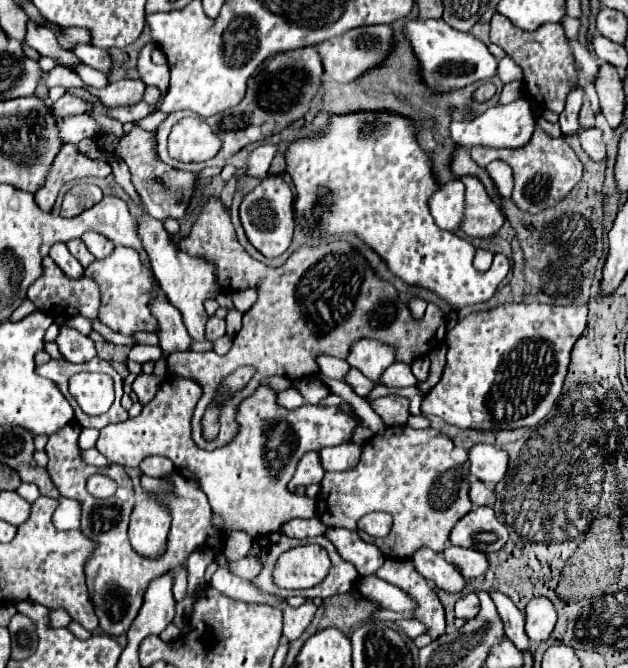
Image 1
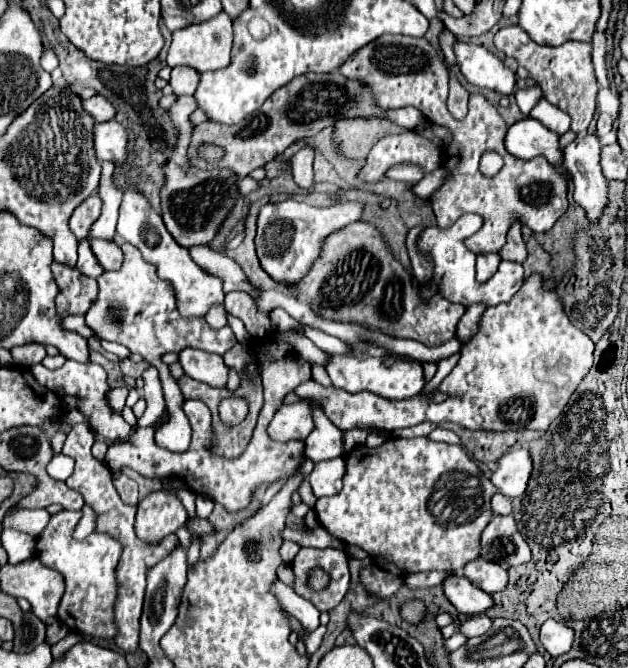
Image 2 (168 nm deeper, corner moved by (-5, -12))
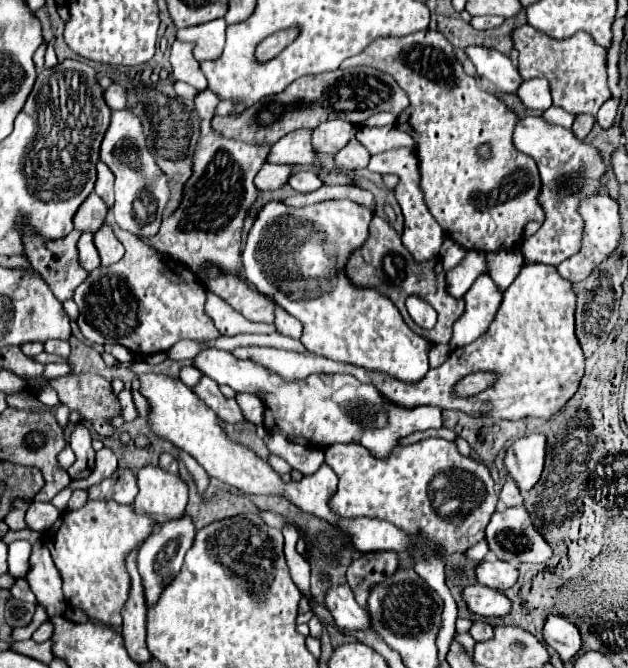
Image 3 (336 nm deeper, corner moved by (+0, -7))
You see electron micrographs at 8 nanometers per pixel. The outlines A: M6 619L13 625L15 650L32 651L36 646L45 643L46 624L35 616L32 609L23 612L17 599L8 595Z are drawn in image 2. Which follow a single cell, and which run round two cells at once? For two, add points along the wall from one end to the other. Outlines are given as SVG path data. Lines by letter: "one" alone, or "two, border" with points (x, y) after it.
A: one

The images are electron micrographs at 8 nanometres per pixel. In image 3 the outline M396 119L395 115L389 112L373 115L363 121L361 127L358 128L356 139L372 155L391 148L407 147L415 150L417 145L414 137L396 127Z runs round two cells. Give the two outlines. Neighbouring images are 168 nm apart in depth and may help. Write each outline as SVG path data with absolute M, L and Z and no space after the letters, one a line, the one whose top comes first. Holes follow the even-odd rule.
M382 112L369 117L362 125L368 128L390 126L395 124L396 119L392 113Z
M396 124L372 128L361 125L355 136L372 155L391 148L407 147L415 150L417 146L414 137L396 127Z

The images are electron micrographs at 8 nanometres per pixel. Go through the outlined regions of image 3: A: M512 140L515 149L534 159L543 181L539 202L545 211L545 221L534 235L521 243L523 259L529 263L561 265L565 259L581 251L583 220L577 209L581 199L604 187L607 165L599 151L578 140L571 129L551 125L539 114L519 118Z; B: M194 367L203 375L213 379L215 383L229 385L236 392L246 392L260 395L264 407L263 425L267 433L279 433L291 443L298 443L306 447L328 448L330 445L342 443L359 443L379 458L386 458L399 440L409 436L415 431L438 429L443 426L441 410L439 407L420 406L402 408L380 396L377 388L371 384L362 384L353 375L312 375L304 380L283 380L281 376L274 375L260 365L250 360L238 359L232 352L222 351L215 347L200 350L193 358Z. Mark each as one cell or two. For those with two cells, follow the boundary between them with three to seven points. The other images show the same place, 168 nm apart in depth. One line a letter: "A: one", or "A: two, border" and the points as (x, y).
A: one
B: one

